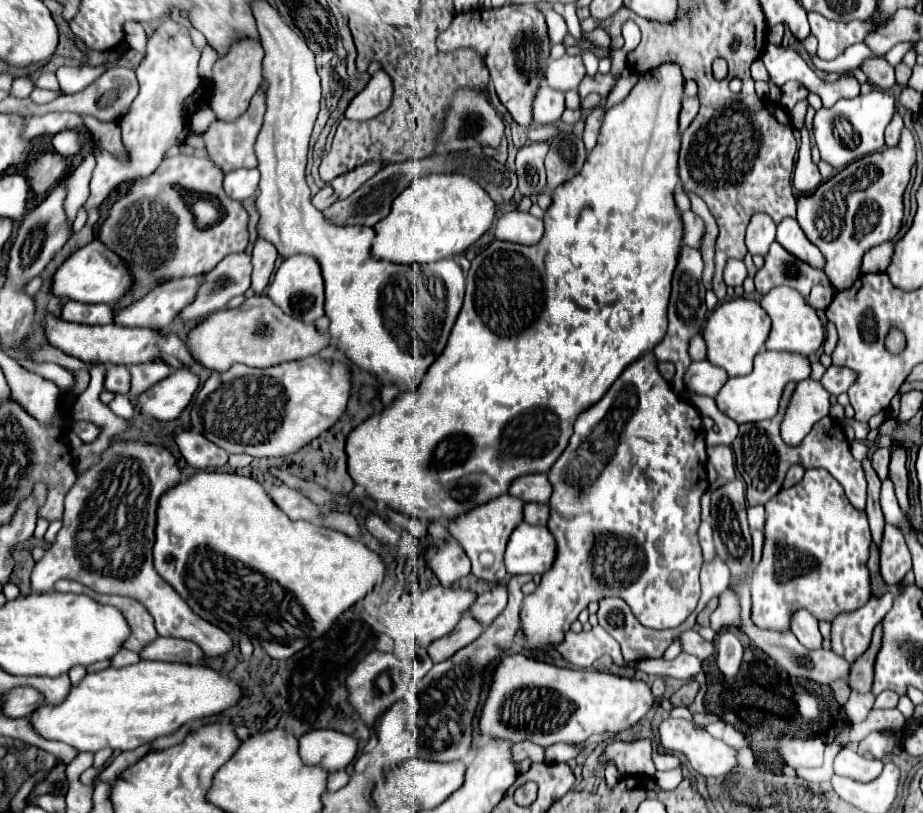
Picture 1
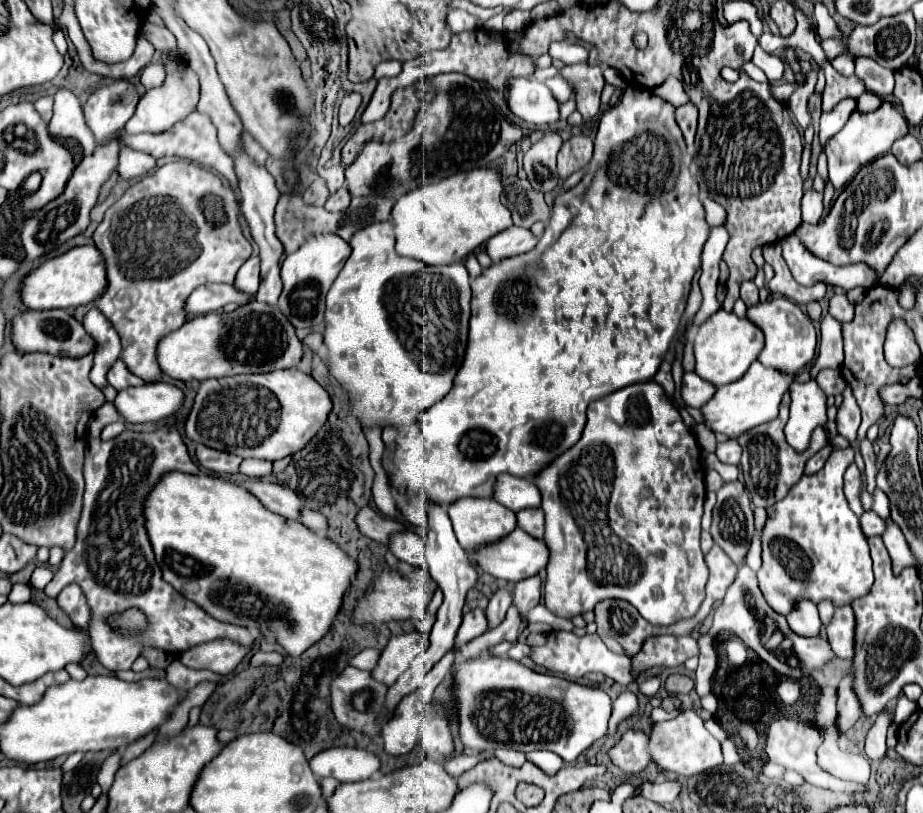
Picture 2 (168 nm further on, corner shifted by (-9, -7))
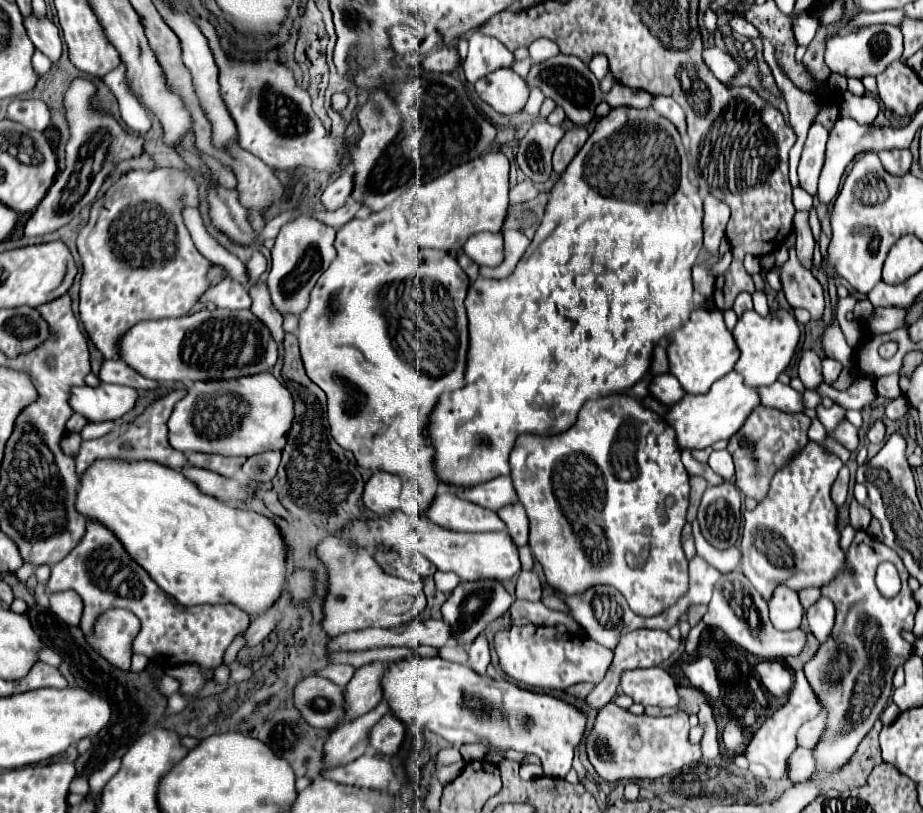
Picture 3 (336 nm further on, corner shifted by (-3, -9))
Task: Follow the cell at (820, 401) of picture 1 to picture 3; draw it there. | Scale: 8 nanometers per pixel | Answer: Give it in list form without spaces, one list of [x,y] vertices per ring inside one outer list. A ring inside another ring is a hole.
[[[779,381],[769,387],[757,387],[757,393],[763,407],[779,407],[781,411],[803,411],[801,393]]]

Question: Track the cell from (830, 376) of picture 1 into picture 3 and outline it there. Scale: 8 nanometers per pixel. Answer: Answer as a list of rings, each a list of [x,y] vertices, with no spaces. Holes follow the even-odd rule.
[[[813,349],[801,351],[801,357],[797,361],[797,373],[799,373],[799,379],[803,381],[805,389],[815,389],[815,387],[819,387],[819,383],[823,383],[821,359]]]

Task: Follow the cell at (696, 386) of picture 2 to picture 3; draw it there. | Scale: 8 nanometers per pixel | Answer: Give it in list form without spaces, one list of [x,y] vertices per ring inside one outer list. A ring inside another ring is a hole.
[[[669,373],[655,375],[649,383],[649,393],[663,405],[675,403],[677,399],[681,399],[681,395],[685,395],[685,391],[681,391],[681,385],[677,383],[677,379],[673,379],[673,375],[669,375]]]

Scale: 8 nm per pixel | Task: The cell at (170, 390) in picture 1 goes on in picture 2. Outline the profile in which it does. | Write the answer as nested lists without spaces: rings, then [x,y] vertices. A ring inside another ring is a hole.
[[[147,383],[135,389],[119,391],[115,407],[125,421],[157,423],[173,417],[185,401],[185,393],[171,383]]]

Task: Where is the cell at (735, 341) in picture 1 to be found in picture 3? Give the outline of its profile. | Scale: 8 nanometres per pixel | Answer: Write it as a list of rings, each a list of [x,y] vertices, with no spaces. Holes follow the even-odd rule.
[[[695,309],[689,321],[677,333],[673,333],[673,339],[667,345],[667,359],[669,373],[679,379],[685,393],[691,395],[707,393],[709,387],[717,379],[727,375],[737,363],[737,345],[733,343],[731,331],[723,323],[723,313]]]

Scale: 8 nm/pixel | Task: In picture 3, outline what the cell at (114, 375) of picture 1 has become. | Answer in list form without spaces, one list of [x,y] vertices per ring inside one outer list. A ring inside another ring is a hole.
[[[115,359],[103,363],[99,379],[105,383],[117,383],[117,385],[127,385],[135,389],[155,389],[159,385],[157,381],[137,375],[131,367],[125,367],[121,361],[115,361]]]

